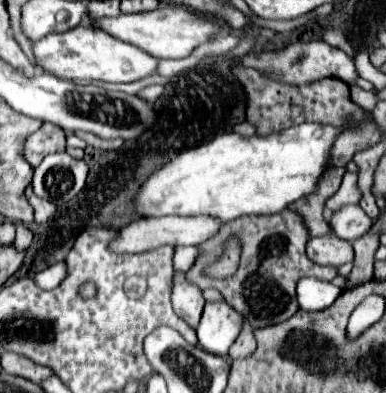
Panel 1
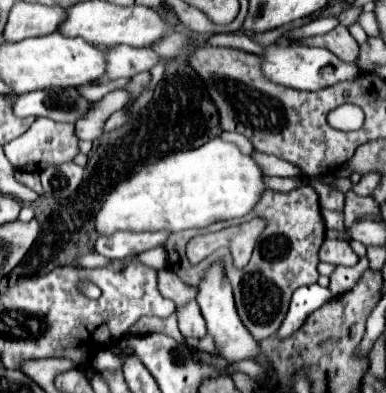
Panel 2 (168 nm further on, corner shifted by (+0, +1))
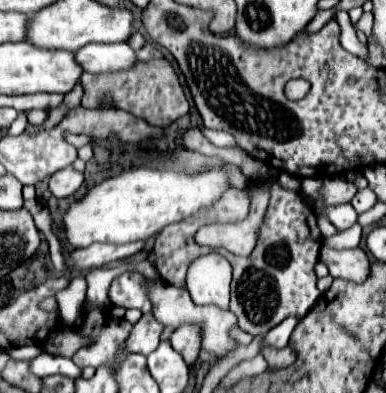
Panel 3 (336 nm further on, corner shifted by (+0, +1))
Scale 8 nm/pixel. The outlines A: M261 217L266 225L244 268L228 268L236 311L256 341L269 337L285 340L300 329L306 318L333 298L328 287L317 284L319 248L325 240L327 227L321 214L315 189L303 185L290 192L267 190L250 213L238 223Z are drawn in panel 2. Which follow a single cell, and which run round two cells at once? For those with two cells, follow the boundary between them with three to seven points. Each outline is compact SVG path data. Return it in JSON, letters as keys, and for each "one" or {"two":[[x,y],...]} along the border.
{"A":{"two":[[316,283],[301,285],[292,293],[287,311],[275,331],[275,336]]}}

